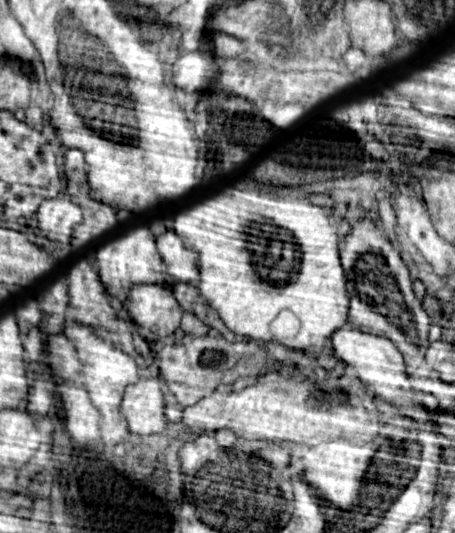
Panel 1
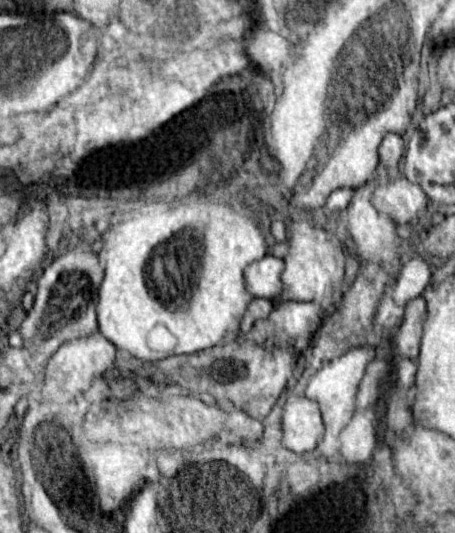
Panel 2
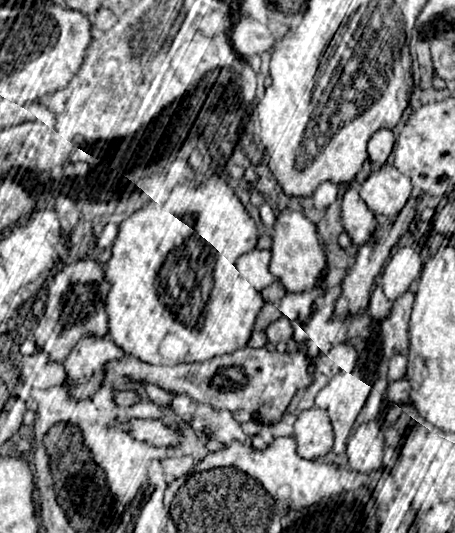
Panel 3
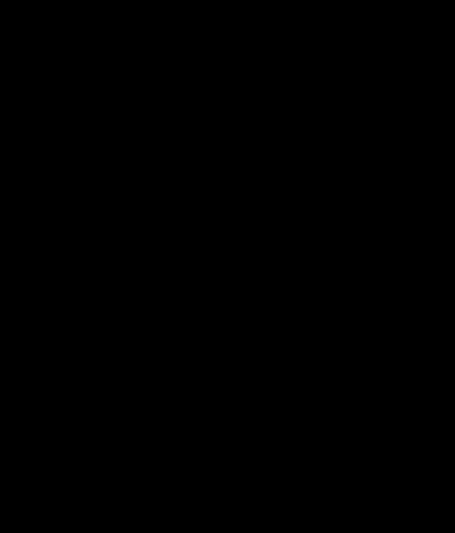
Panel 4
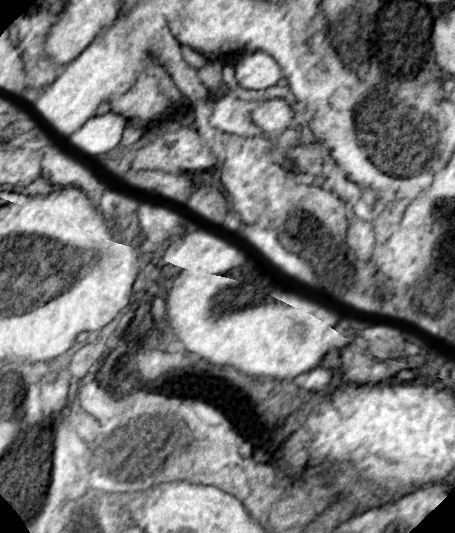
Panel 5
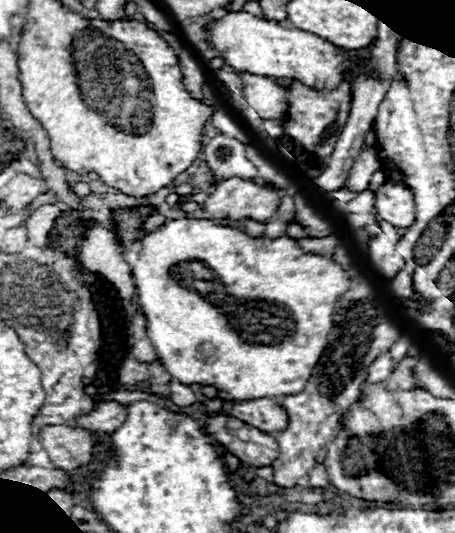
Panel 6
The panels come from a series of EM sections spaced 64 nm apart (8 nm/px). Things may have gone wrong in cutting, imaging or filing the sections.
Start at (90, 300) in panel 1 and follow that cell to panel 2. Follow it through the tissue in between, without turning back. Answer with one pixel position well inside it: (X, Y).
(357, 314)

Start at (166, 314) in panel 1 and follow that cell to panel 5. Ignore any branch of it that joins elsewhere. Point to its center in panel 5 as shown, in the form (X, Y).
(173, 187)

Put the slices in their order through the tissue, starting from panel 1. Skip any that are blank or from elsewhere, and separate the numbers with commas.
1, 2, 3, 5, 6

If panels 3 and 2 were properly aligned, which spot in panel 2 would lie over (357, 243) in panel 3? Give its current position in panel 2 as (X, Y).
(367, 250)

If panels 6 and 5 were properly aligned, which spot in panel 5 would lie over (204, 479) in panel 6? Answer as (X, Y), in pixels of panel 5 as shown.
(404, 404)

